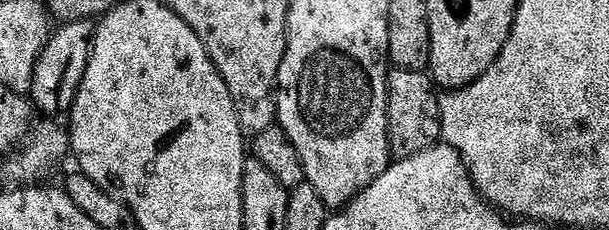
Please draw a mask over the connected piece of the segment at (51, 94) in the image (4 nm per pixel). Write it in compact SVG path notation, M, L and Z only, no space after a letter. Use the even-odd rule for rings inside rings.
M93 20L72 21L61 26L62 29L53 34L46 46L42 48L42 54L34 68L34 77L30 81L29 96L32 104L39 114L54 115L50 113L69 114L70 108L78 94L80 83L84 79L86 64L90 58L90 46L94 44Z

